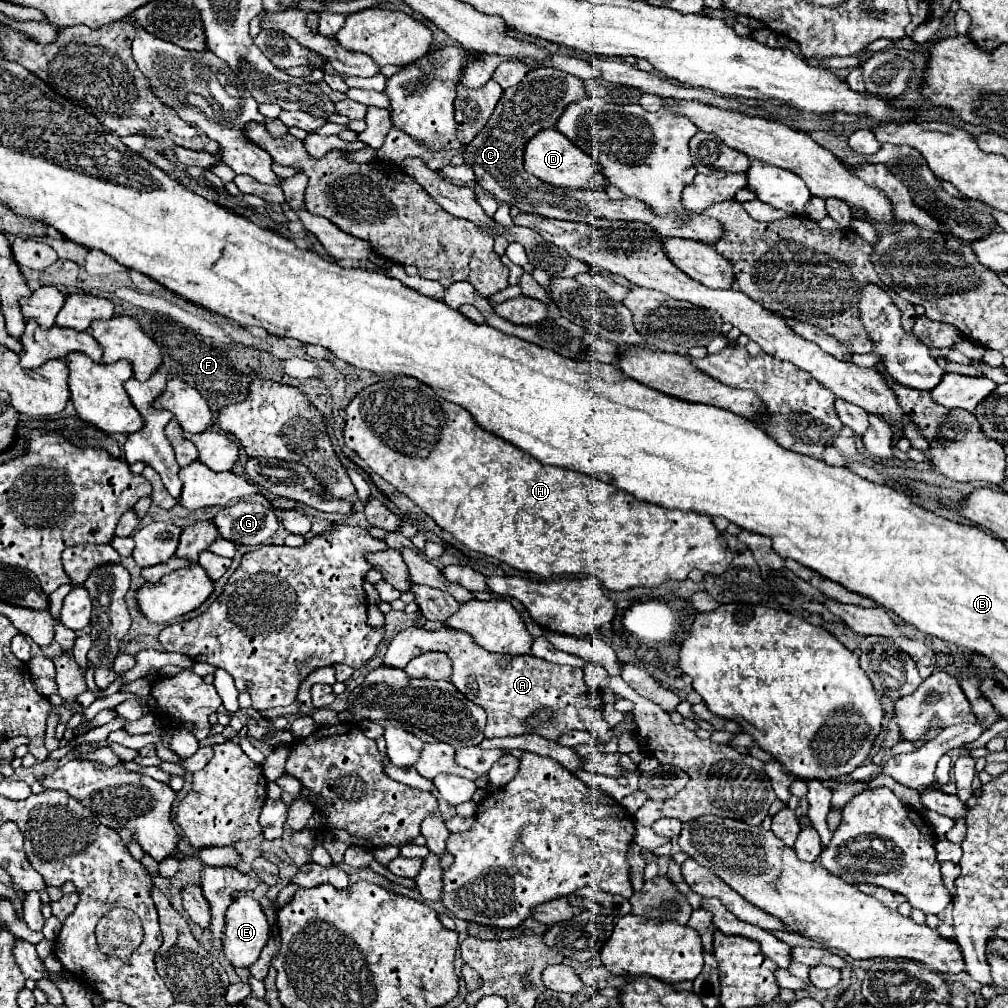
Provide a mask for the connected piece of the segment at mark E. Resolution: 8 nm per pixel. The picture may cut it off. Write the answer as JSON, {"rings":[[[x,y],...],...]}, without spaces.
{"rings":[[[238,895],[226,911],[224,955],[234,967],[250,967],[258,961],[270,939],[270,925],[260,903],[250,895]]]}

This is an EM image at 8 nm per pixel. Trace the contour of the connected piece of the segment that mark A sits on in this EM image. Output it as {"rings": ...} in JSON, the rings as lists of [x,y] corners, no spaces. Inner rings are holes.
{"rings":[[[408,627],[400,631],[388,645],[388,651],[382,659],[382,665],[404,669],[410,659],[424,651],[446,651],[454,661],[454,673],[450,681],[476,705],[482,705],[488,713],[488,723],[484,729],[486,737],[506,737],[520,735],[526,731],[522,725],[524,719],[534,713],[538,707],[554,707],[556,719],[548,725],[548,731],[542,729],[546,739],[556,741],[572,729],[586,729],[598,741],[608,741],[612,737],[610,725],[602,719],[602,697],[592,693],[584,681],[584,671],[568,665],[556,665],[534,655],[500,655],[482,649],[474,639],[464,631],[442,629],[426,631],[418,627]]]}

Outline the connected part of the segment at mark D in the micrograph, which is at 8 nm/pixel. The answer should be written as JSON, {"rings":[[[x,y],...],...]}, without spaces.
{"rings":[[[544,129],[542,133],[536,133],[530,139],[530,143],[526,145],[526,151],[524,151],[524,167],[530,175],[534,175],[546,183],[552,183],[556,187],[568,187],[568,189],[596,187],[596,189],[604,191],[610,185],[608,177],[604,177],[598,163],[592,161],[592,157],[588,153],[578,149],[556,129]]]}

